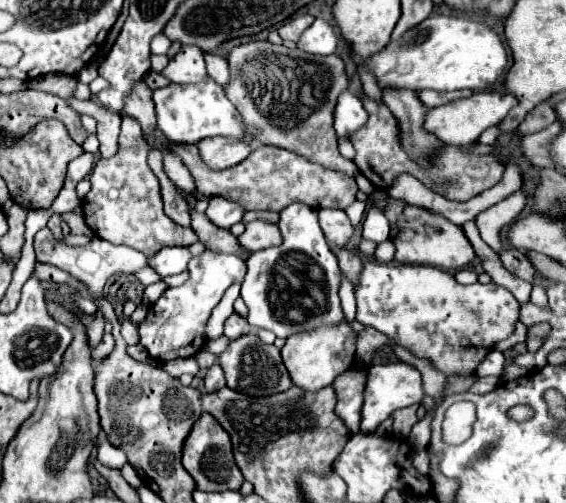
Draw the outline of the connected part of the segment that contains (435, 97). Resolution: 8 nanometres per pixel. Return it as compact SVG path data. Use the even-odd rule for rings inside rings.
M422 90L420 92L420 100L426 104L426 108L436 108L442 106L446 102L458 100L458 98L466 98L470 96L470 90L454 90L454 92L432 92L432 90ZM428 96L428 98L426 98Z

